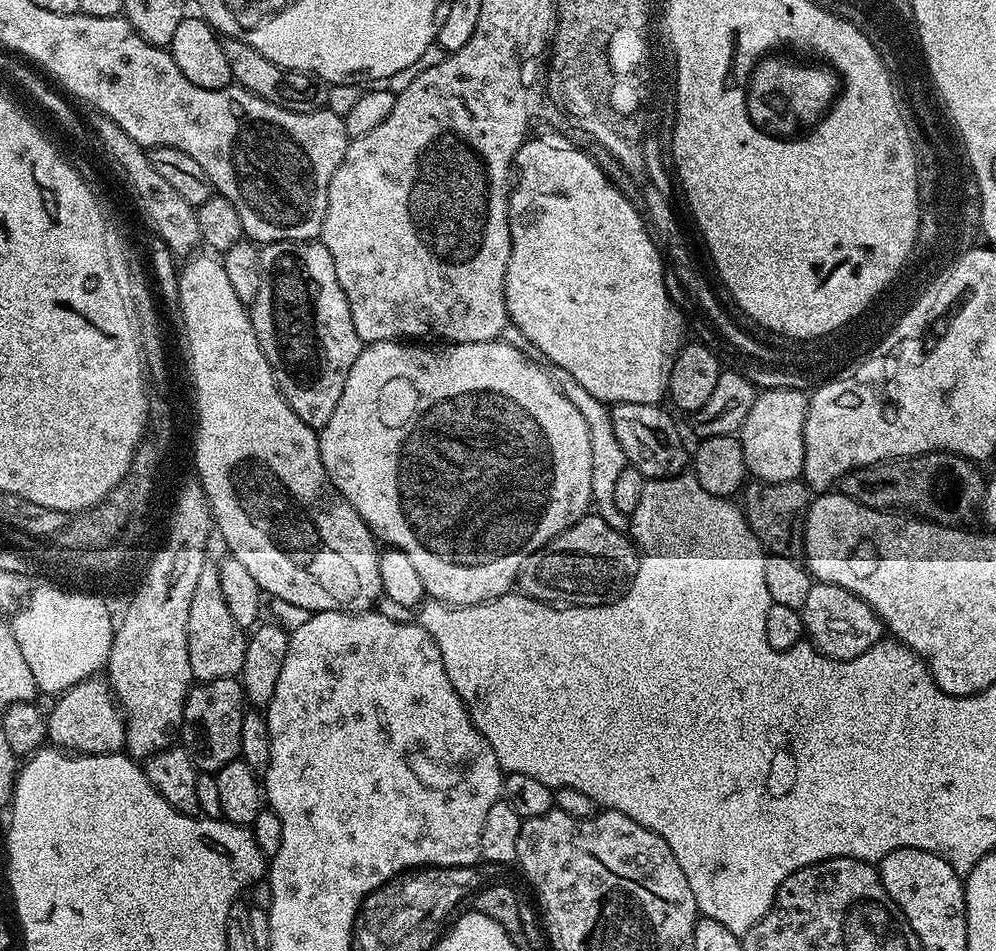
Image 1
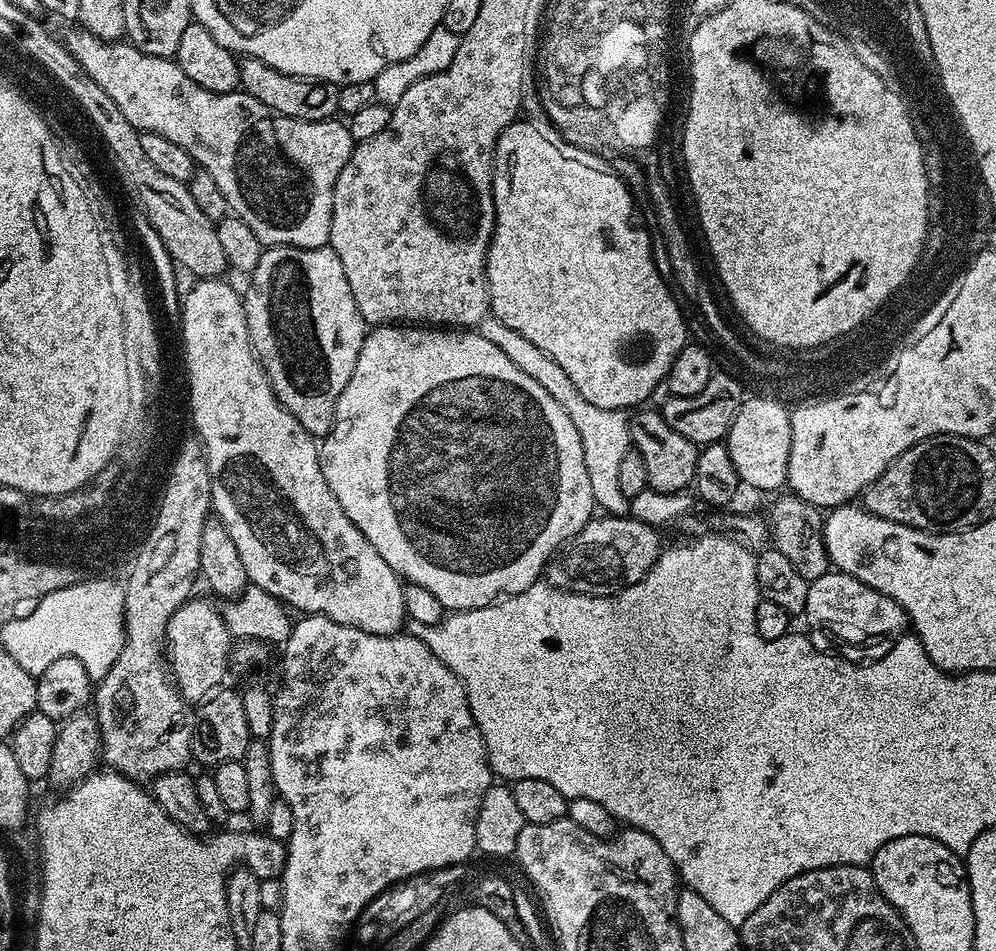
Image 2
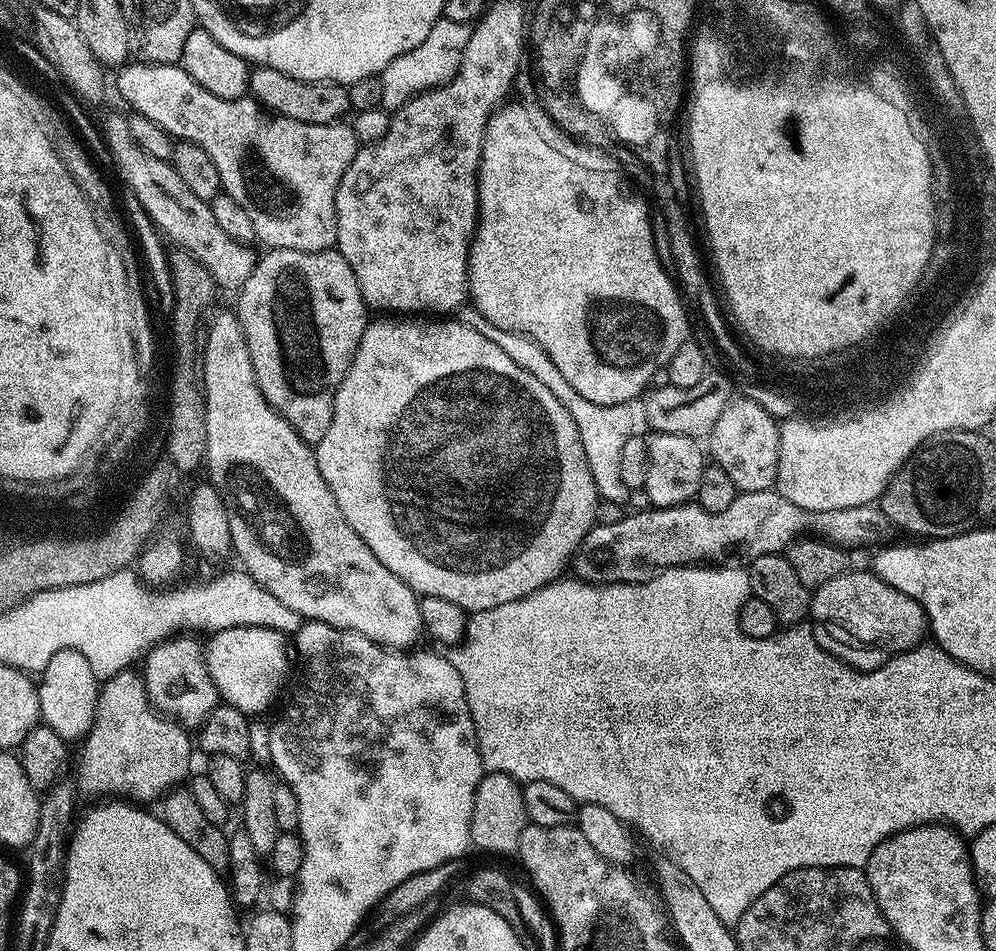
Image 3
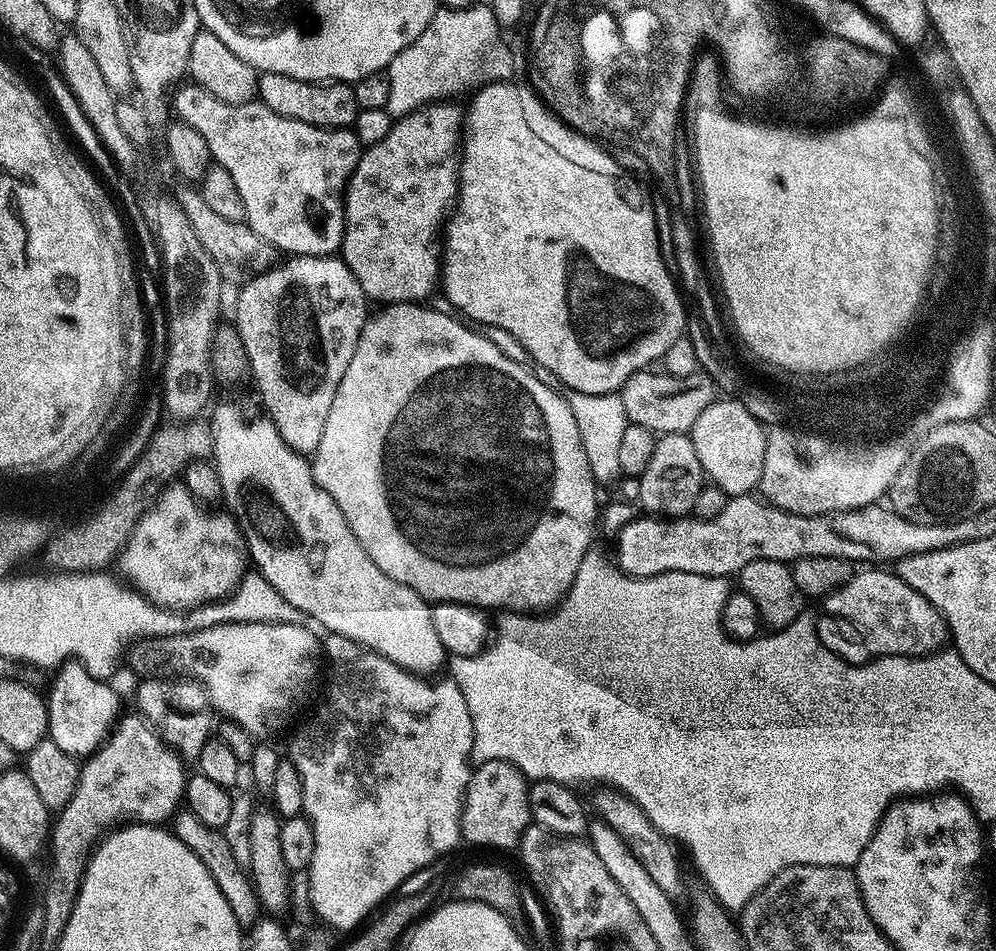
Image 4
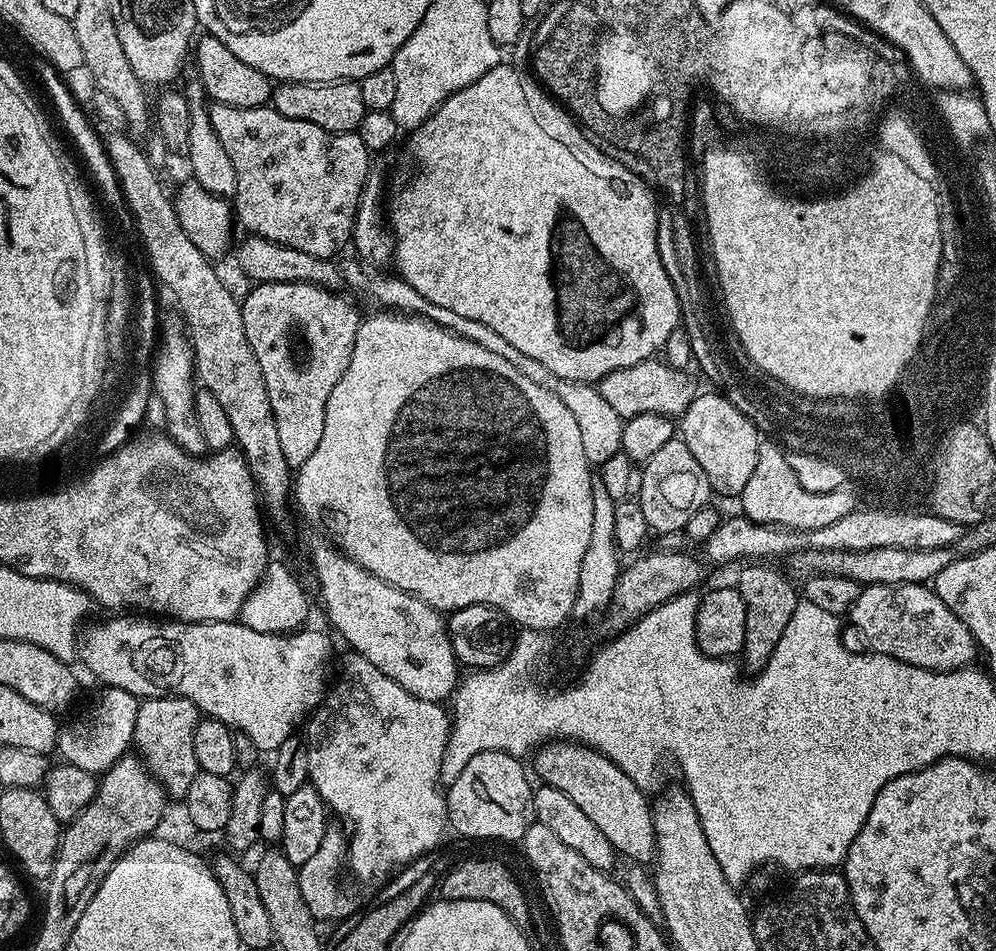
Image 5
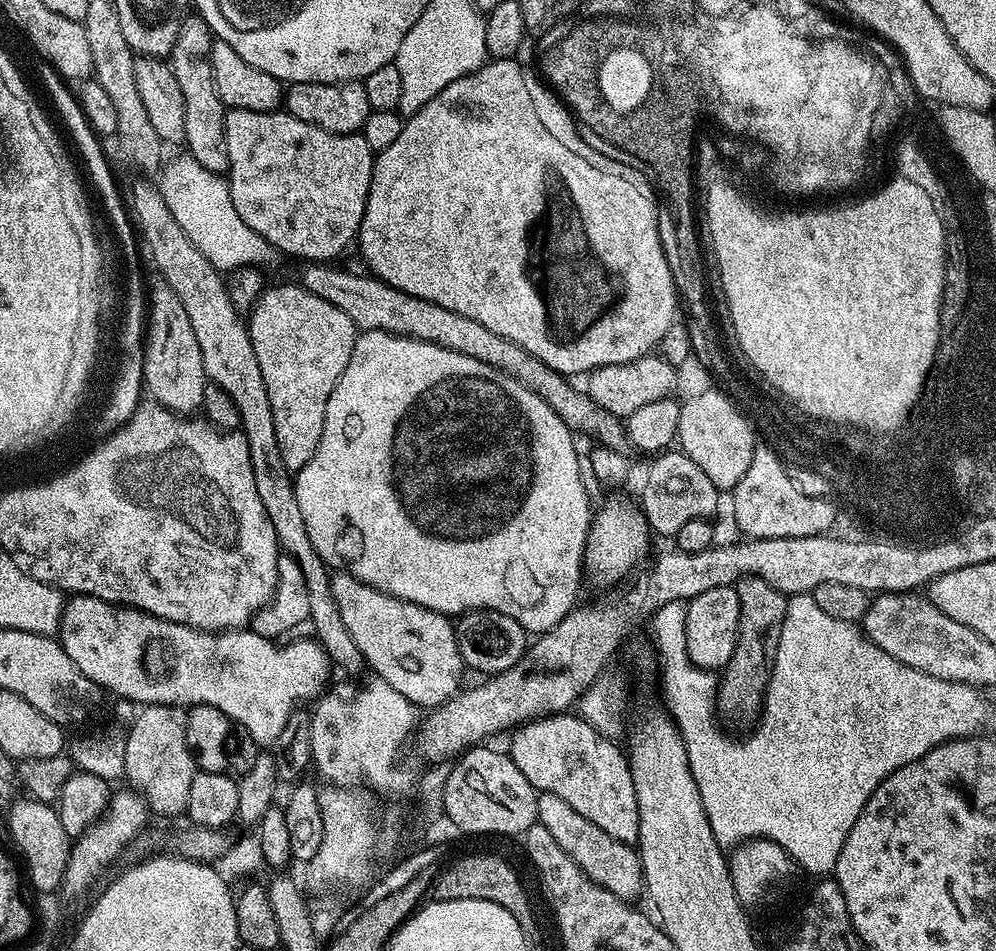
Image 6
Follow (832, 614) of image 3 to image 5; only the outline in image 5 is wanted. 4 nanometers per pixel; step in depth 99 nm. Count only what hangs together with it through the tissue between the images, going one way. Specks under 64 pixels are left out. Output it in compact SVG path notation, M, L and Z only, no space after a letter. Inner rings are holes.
M870 584L861 587L858 602L854 602L850 613L852 624L864 635L871 651L898 658L904 664L925 668L931 672L953 672L955 668L966 668L978 656L976 640L972 632L938 598L928 584Z

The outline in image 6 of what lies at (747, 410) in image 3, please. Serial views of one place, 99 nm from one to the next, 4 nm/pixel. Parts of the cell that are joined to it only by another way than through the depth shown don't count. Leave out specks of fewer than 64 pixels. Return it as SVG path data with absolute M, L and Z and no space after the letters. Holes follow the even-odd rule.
M720 390L700 392L680 405L678 448L689 456L719 490L731 490L746 474L758 436L748 416Z

